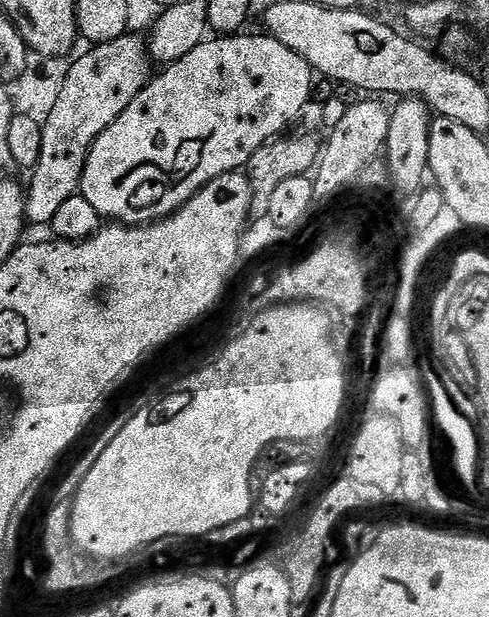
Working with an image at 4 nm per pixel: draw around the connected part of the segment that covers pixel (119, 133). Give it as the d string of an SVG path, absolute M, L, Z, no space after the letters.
M218 35L213 38L215 41L205 39L196 47L192 47L192 51L188 51L188 55L184 55L184 59L165 66L159 77L158 74L151 76L144 91L140 91L140 95L136 95L136 99L132 99L132 103L128 103L124 115L120 115L116 119L116 123L112 123L112 127L108 127L108 131L104 131L104 135L100 135L96 139L86 160L80 194L89 203L92 203L102 219L109 219L111 222L124 225L152 225L155 221L163 221L164 218L172 216L184 203L188 203L188 199L195 197L212 179L225 173L245 170L250 164L252 155L256 155L256 151L260 151L260 147L264 143L273 141L275 137L283 136L289 130L286 128L299 120L304 105L312 100L310 88L313 87L314 80L316 80L314 70L305 59L296 55L296 51L284 47L284 43L280 43L276 38L269 35L246 36Z

